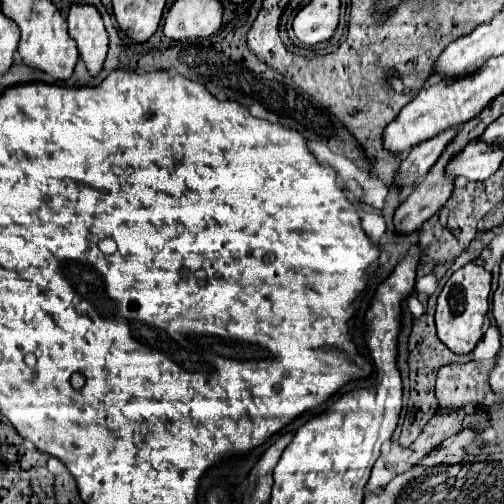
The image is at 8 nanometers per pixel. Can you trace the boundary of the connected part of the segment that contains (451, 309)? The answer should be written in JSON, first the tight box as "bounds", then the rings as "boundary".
{"bounds":[436,261,492,353],"boundary":[[[470,261],[458,271],[454,271],[452,277],[442,287],[442,293],[438,295],[436,329],[440,341],[454,353],[470,353],[490,327],[490,315],[488,315],[490,281],[492,281],[490,271],[486,271],[486,267],[480,265],[478,261]]]}

